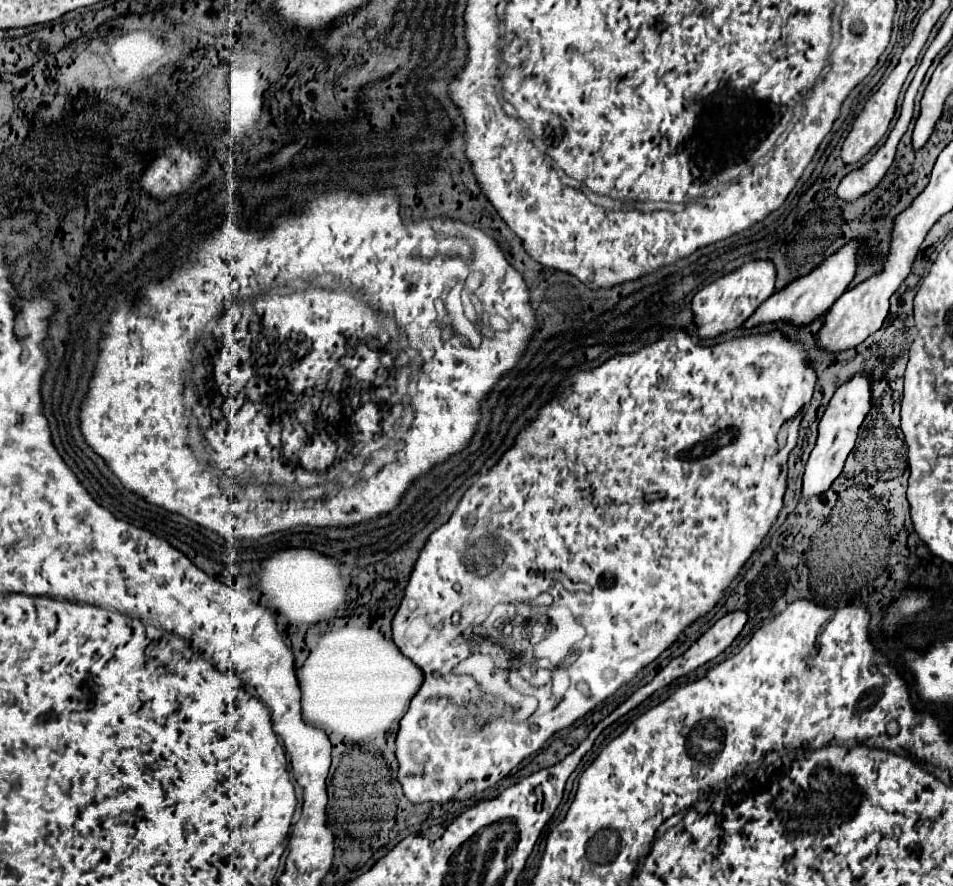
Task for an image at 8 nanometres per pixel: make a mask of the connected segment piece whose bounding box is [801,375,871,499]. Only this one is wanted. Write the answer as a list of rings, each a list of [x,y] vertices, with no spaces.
[[[855,375],[851,381],[847,381],[845,385],[841,385],[833,399],[827,405],[827,411],[823,413],[821,421],[819,421],[819,437],[817,437],[817,445],[809,455],[807,467],[805,467],[805,475],[803,475],[803,497],[819,497],[823,495],[831,483],[839,477],[839,473],[843,471],[845,459],[851,453],[851,449],[855,447],[857,441],[857,431],[865,419],[865,415],[871,409],[871,383],[867,379],[867,375]]]

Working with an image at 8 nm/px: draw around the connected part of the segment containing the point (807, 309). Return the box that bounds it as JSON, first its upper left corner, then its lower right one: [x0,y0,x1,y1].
[743,239,861,327]

